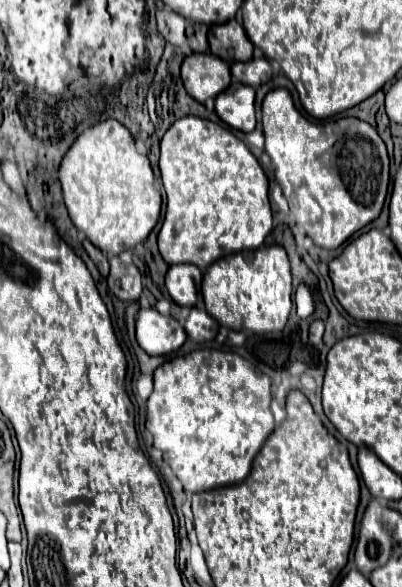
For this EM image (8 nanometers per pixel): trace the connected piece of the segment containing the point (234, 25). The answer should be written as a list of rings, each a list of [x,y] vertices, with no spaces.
[[[228,20],[224,24],[210,26],[208,42],[210,42],[212,54],[226,60],[228,64],[234,64],[234,60],[252,58],[254,46],[248,40],[242,24],[238,24],[236,20]]]

